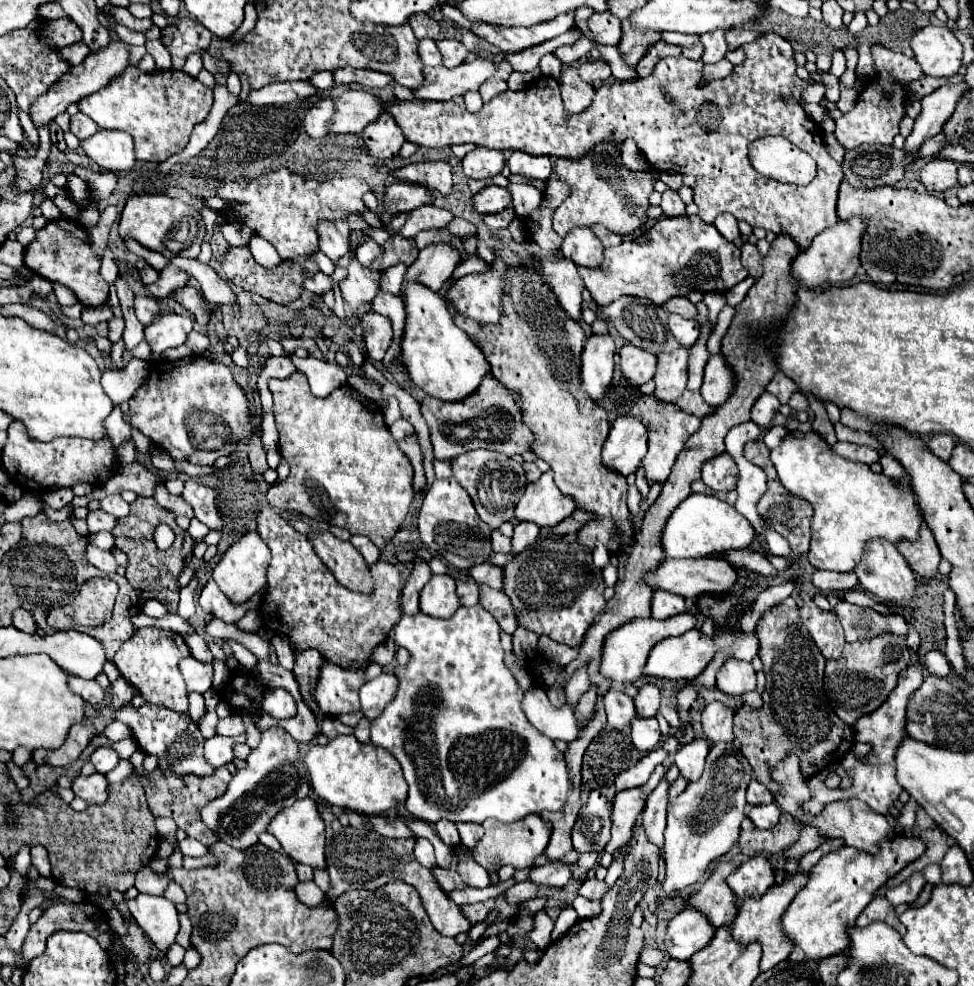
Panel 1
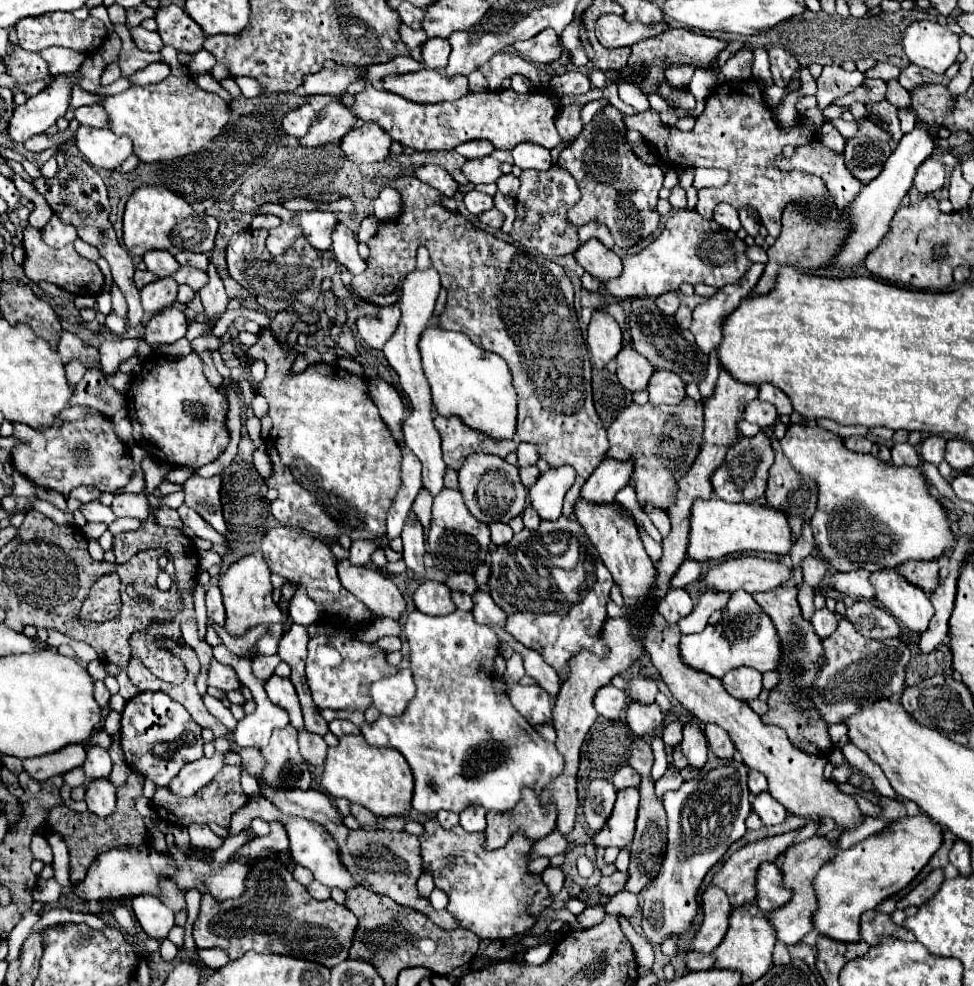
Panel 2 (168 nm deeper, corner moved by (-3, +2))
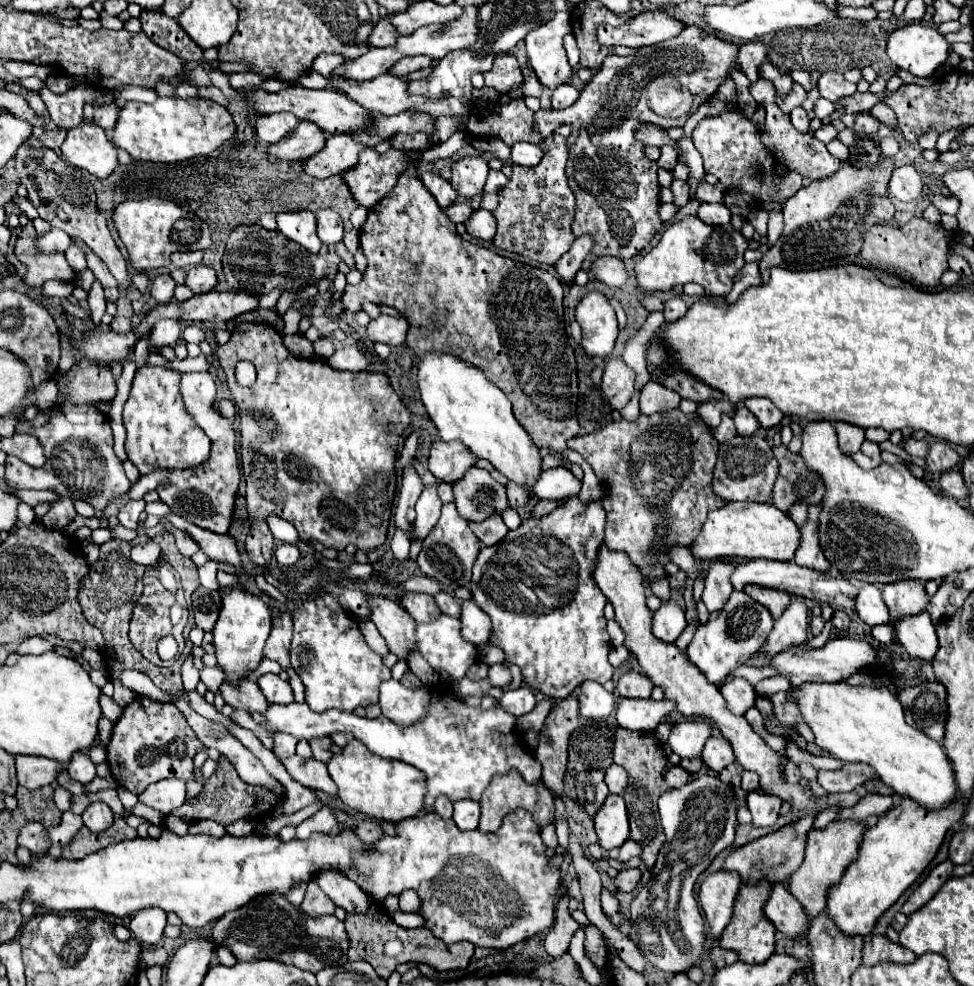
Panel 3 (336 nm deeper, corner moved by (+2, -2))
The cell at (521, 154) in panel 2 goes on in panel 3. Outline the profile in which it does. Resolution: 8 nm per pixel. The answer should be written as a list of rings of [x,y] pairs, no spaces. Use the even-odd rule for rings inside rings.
[[[515,143],[513,145],[513,153],[511,153],[511,161],[517,165],[527,165],[533,167],[543,159],[543,149],[535,143]]]

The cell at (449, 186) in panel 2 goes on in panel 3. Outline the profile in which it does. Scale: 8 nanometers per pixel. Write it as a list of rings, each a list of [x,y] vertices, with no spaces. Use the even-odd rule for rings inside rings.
[[[427,171],[421,175],[421,181],[431,191],[431,195],[437,199],[441,209],[447,209],[457,199],[457,191],[451,187],[451,183],[445,181],[443,177],[439,177],[437,173]]]

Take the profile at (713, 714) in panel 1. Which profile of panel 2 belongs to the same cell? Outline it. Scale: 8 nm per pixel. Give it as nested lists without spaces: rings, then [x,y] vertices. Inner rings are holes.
[[[708,723],[706,729],[704,729],[704,733],[706,733],[706,739],[708,739],[710,749],[712,749],[718,757],[730,759],[730,757],[734,755],[736,747],[734,747],[730,735],[728,735],[722,727],[718,727],[716,723]]]

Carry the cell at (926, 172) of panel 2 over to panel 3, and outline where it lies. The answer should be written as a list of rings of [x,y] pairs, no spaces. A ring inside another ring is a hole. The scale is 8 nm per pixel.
[[[913,165],[895,167],[889,179],[889,195],[899,201],[919,199],[923,191],[923,177]]]

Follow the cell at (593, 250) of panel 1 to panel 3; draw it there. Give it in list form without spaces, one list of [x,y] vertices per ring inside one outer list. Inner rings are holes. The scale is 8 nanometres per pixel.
[[[599,257],[599,259],[595,259],[591,271],[599,281],[603,281],[609,287],[623,287],[627,277],[629,277],[623,261],[615,259],[615,257]]]

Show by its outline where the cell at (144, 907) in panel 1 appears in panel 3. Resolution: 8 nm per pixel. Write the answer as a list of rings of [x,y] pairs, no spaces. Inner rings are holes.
[[[161,909],[137,911],[131,919],[129,929],[141,943],[157,945],[163,937],[163,929],[165,929],[165,911],[161,911]]]

